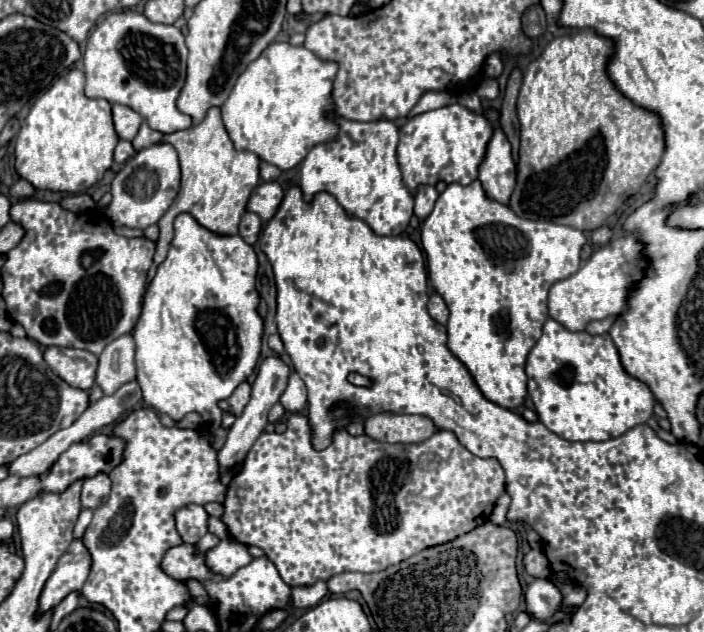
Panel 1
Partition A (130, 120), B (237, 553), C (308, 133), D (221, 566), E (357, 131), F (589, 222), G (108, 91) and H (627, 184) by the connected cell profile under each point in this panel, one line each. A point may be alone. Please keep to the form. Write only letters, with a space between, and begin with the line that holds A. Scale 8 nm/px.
A
B D
C
E
F H
G

